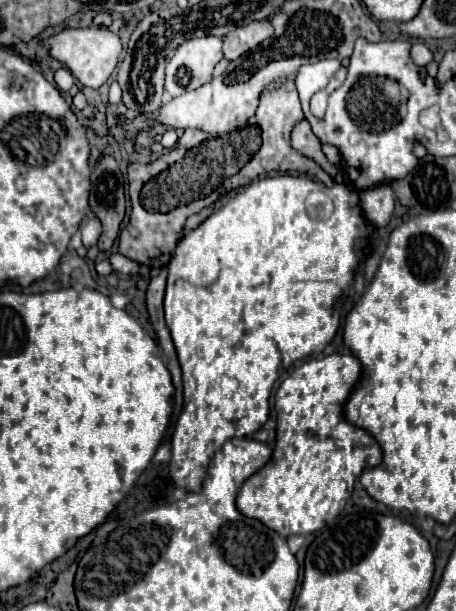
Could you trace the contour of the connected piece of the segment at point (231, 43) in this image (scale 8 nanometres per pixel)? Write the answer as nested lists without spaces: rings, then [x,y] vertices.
[[[269,18],[265,20],[255,20],[243,28],[237,28],[235,32],[227,34],[223,38],[223,54],[229,60],[239,58],[241,54],[257,48],[263,40],[273,36],[273,24]]]

